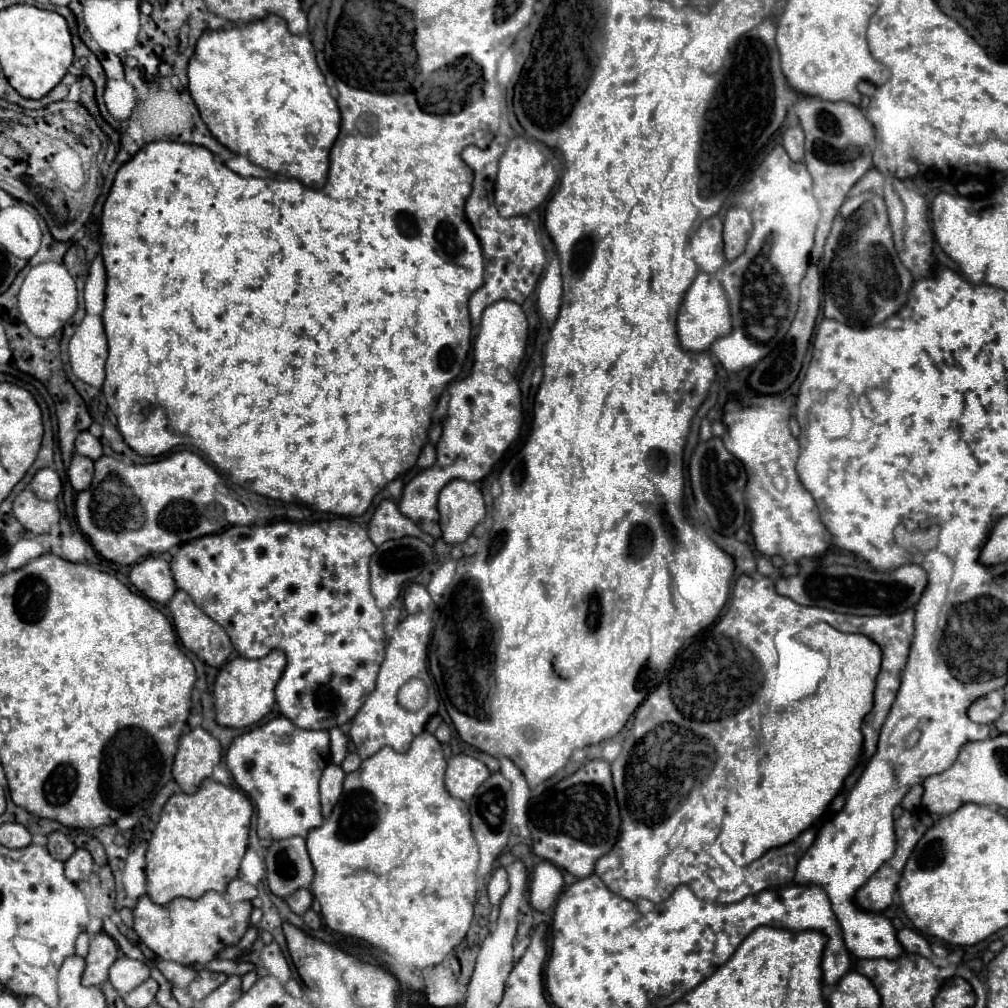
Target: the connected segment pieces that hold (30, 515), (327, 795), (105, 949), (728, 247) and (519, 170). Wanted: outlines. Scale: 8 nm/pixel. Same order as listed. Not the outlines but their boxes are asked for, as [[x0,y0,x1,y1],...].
[[13,488,59,534],[321,764,345,818],[83,932,119,986],[723,208,751,262],[494,136,557,218]]

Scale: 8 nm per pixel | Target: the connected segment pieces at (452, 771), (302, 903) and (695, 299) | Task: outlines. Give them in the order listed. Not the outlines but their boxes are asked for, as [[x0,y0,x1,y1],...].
[[445,754,489,802],[287,888,313,916],[677,272,731,352]]

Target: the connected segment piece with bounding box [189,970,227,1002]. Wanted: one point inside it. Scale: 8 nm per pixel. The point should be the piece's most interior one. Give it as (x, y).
(206, 982)

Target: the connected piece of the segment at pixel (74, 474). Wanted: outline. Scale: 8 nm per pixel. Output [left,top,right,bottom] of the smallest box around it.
[69,454,93,490]

